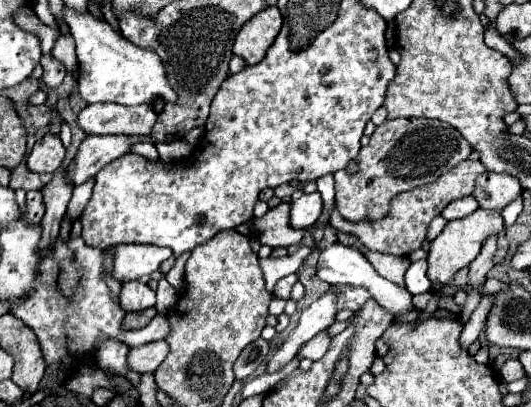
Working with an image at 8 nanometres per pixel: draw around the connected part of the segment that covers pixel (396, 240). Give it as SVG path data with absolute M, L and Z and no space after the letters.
M463 160L459 162L459 166L455 166L453 170L449 170L447 174L439 176L435 182L427 184L427 186L419 186L407 194L399 194L399 198L391 200L391 210L387 212L387 218L379 218L379 222L359 222L359 226L355 226L355 230L351 230L349 222L343 222L341 214L335 204L335 210L331 214L329 224L335 226L337 230L343 232L351 232L359 238L359 242L373 252L381 252L381 254L393 254L393 256L407 256L413 250L421 248L421 242L425 240L425 230L427 224L441 214L441 210L457 198L469 196L473 192L475 186L475 178L485 170L485 166L481 162L471 162L471 160Z

